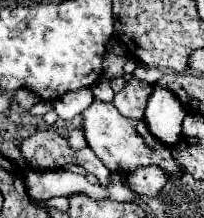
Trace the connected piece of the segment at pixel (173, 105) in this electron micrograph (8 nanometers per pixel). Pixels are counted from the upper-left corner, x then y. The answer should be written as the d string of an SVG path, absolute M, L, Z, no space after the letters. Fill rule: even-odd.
M155 86L143 120L155 138L165 144L171 142L169 146L173 146L181 138L181 124L185 114L187 110L181 106L181 102L177 102L177 96L171 90Z

